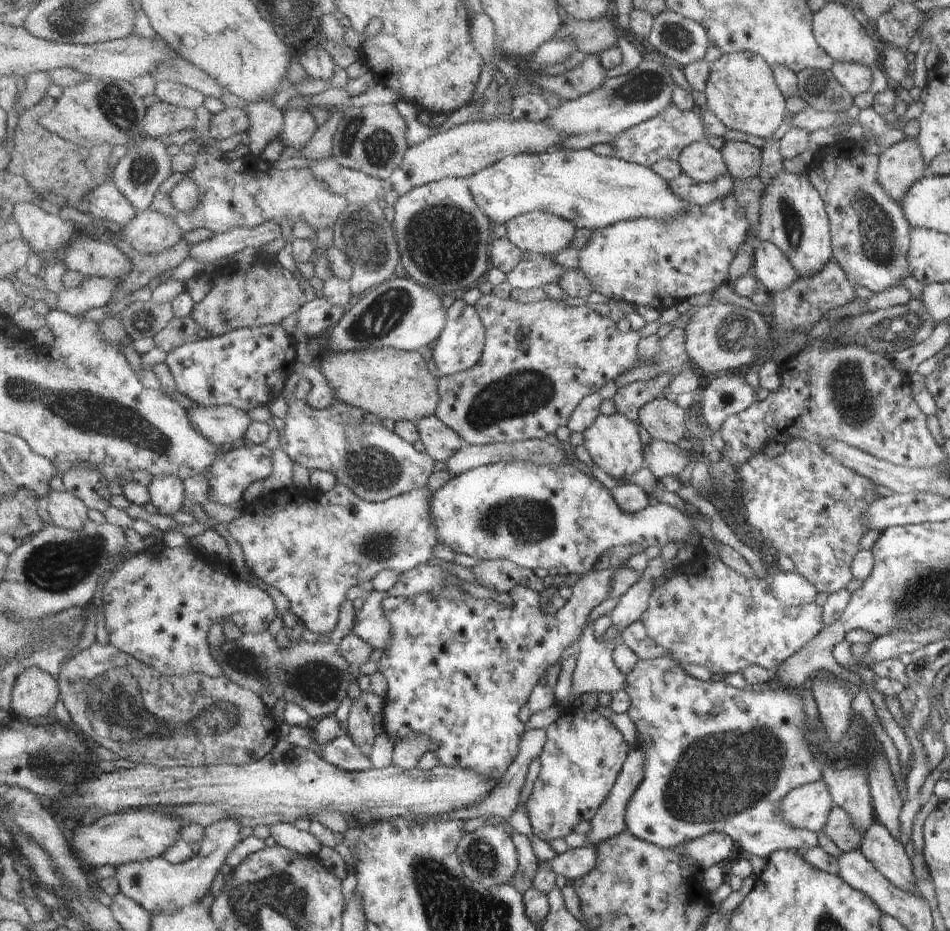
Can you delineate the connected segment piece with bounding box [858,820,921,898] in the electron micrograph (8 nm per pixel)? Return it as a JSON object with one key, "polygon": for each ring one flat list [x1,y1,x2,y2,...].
{"polygon":[[874,820,864,831,858,852,890,884,916,898,921,898,915,887,910,860,902,844,892,838,880,823]]}

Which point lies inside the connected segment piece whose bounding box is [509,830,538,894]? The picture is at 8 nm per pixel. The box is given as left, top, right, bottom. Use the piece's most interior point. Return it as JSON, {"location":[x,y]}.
{"location":[528,864]}

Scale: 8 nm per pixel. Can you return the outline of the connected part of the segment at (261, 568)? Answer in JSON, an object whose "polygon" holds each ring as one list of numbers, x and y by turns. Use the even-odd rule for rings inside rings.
{"polygon":[[338,482,320,498,310,498,306,491,291,488,289,492,261,497,255,502,253,512,245,512,227,529,240,545,246,567,267,585,282,592,291,610,309,631,329,636,336,630,339,608,351,586,368,587,386,569,405,573,435,558,433,546,440,544,440,536,432,522,432,494,427,488,421,488,375,503,362,500,351,488]]}

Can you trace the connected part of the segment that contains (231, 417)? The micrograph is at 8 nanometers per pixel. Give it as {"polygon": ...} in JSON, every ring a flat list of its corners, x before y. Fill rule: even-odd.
{"polygon":[[228,405,187,410,201,435,219,446,232,447,243,443,253,423,247,412]]}

